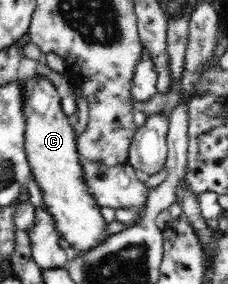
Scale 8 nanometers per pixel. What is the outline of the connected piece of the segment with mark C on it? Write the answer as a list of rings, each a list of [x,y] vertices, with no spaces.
[[[44,74],[23,79],[21,86],[21,105],[24,115],[24,152],[30,167],[30,177],[42,193],[44,210],[51,216],[57,234],[79,256],[105,244],[110,238],[107,221],[103,218],[101,205],[97,204],[95,194],[85,180],[82,157],[77,149],[75,130],[69,119],[61,95],[53,81]]]

